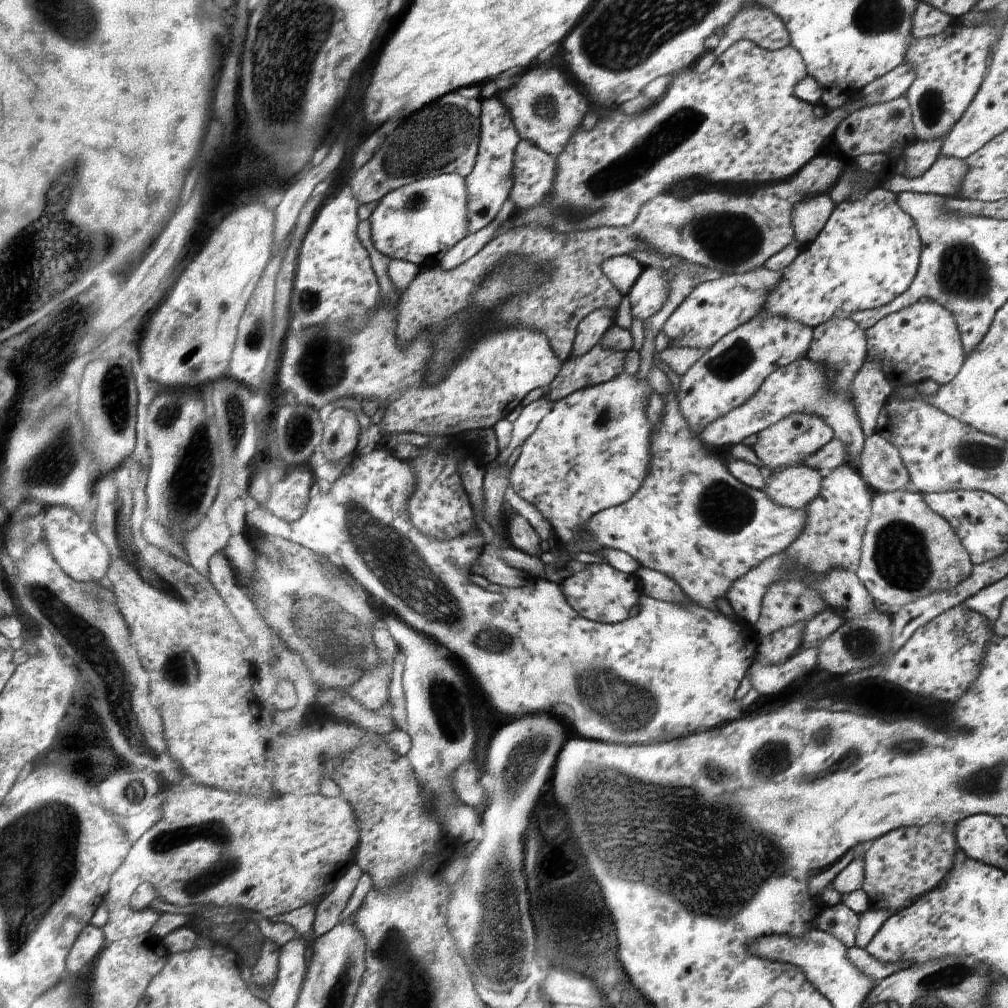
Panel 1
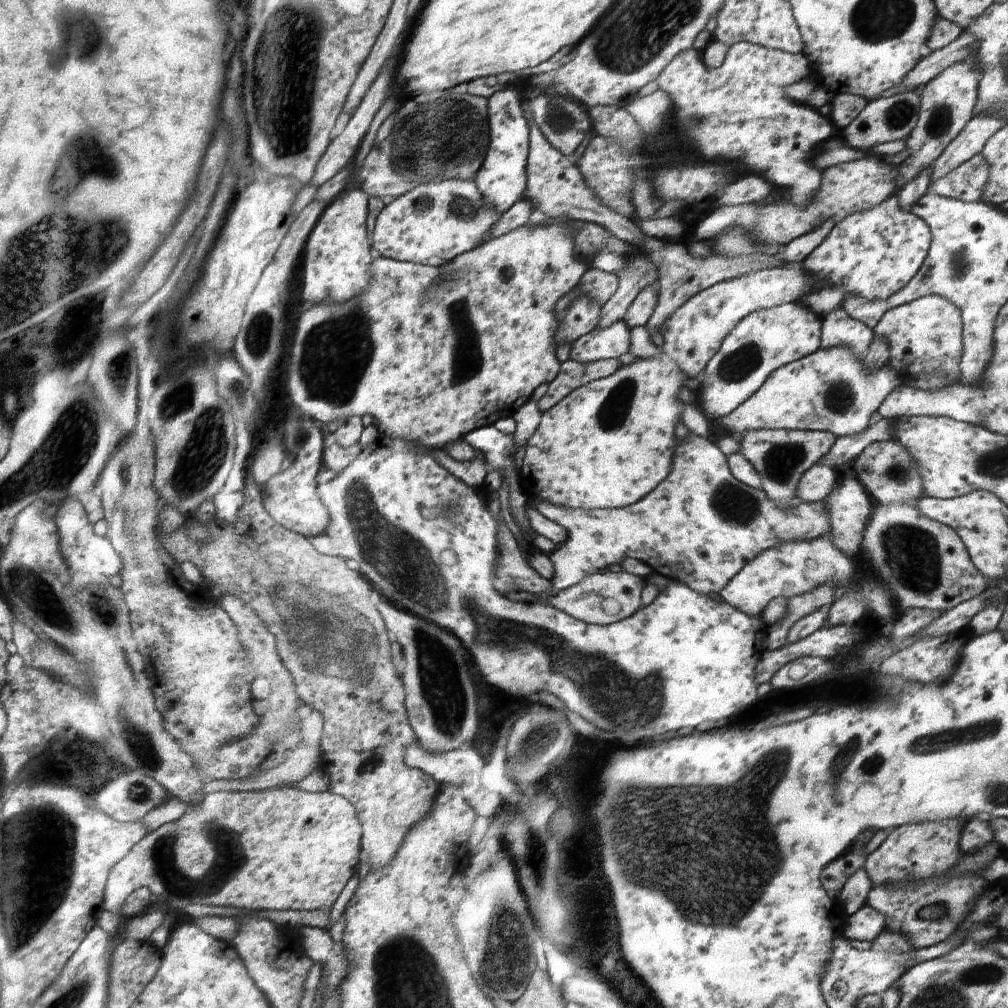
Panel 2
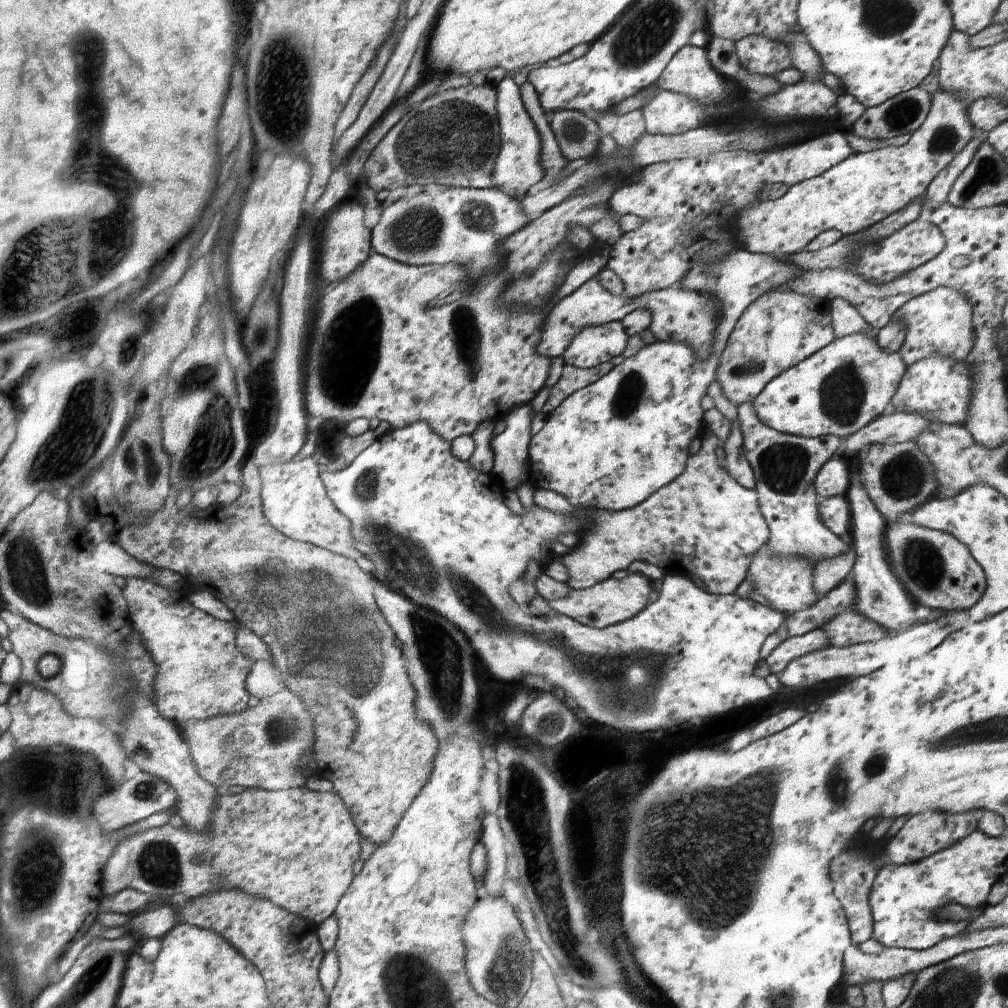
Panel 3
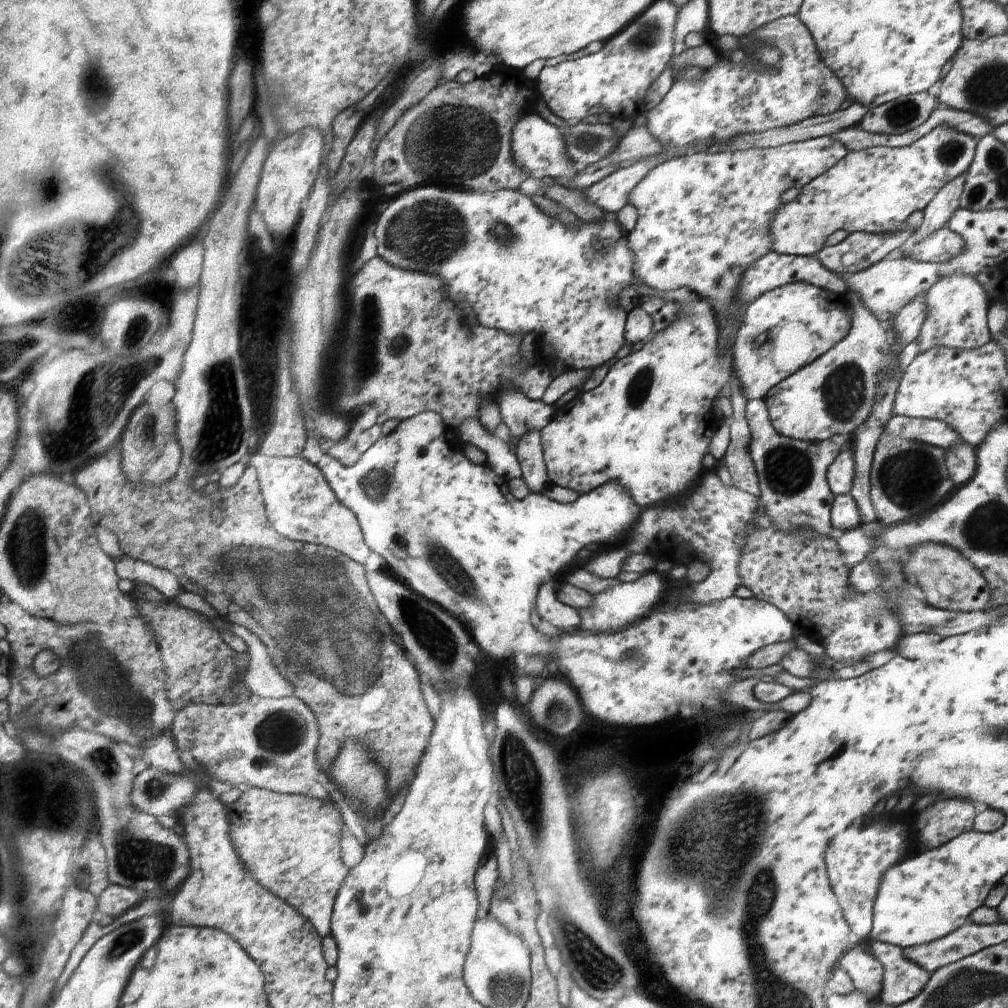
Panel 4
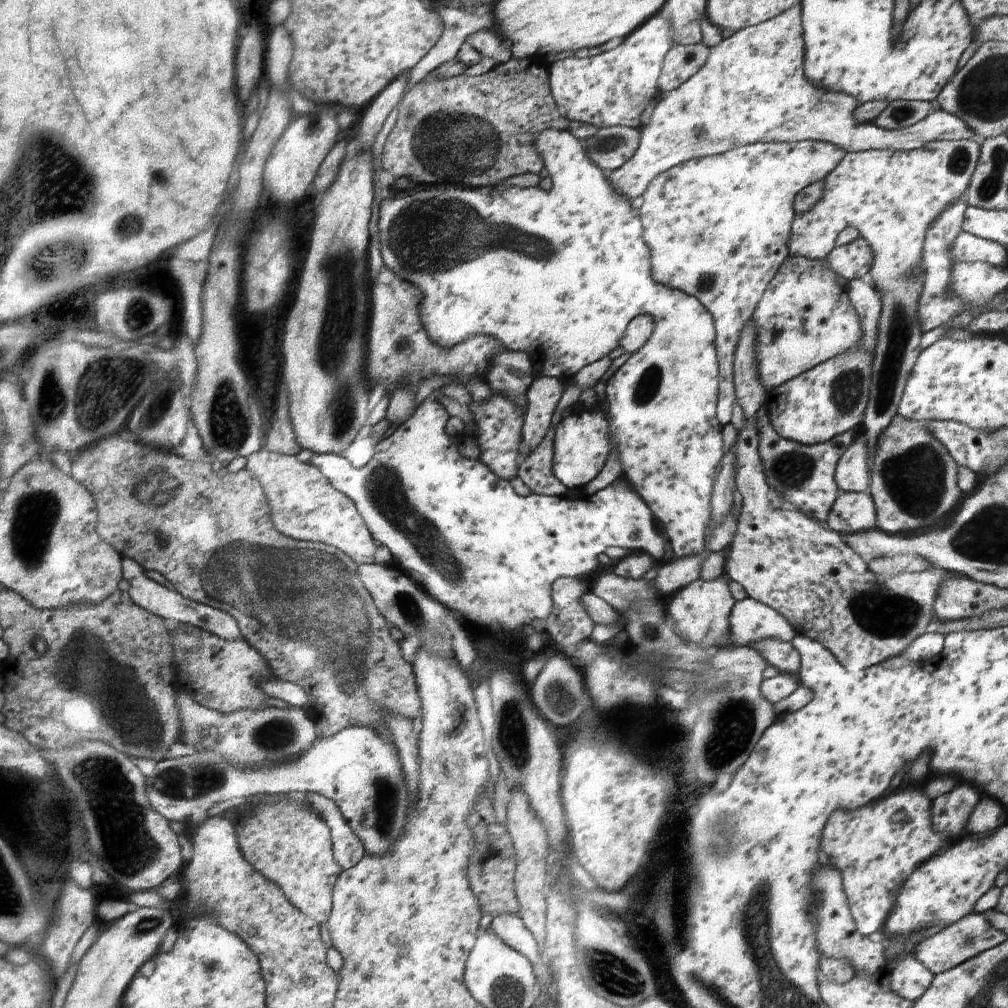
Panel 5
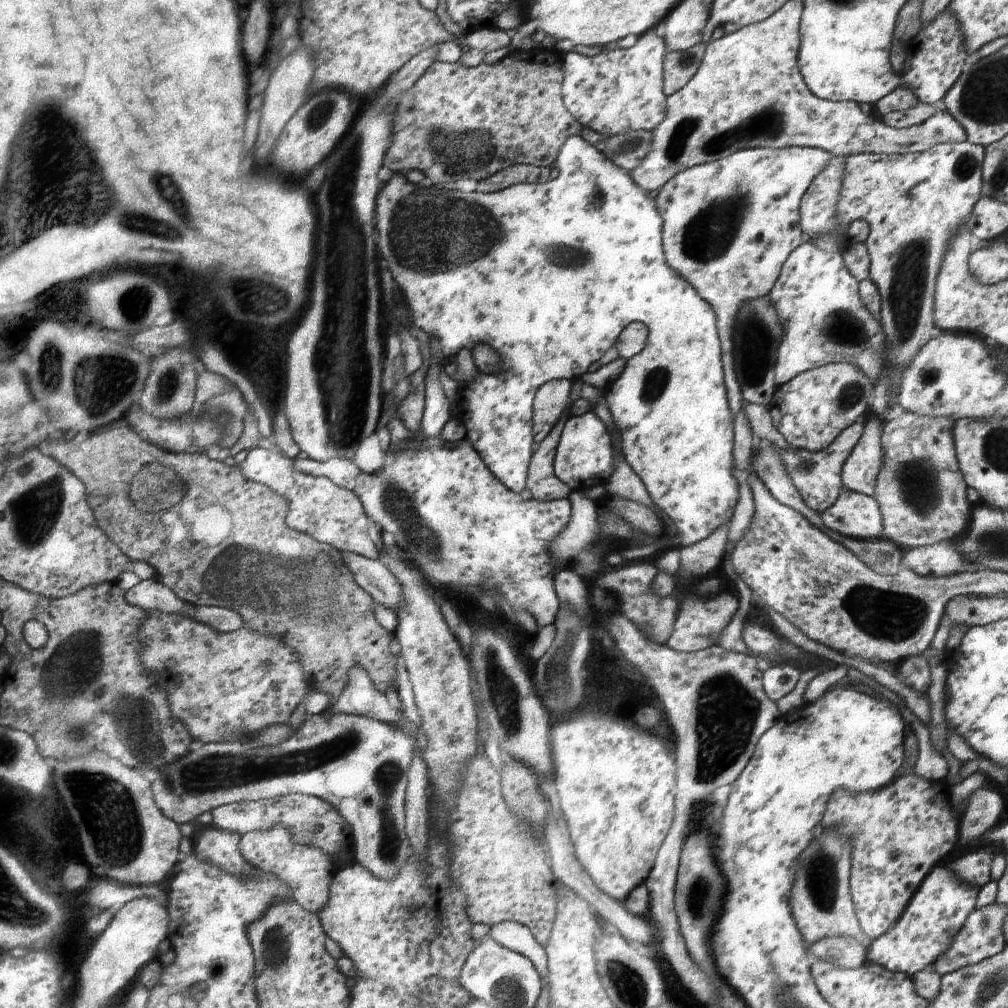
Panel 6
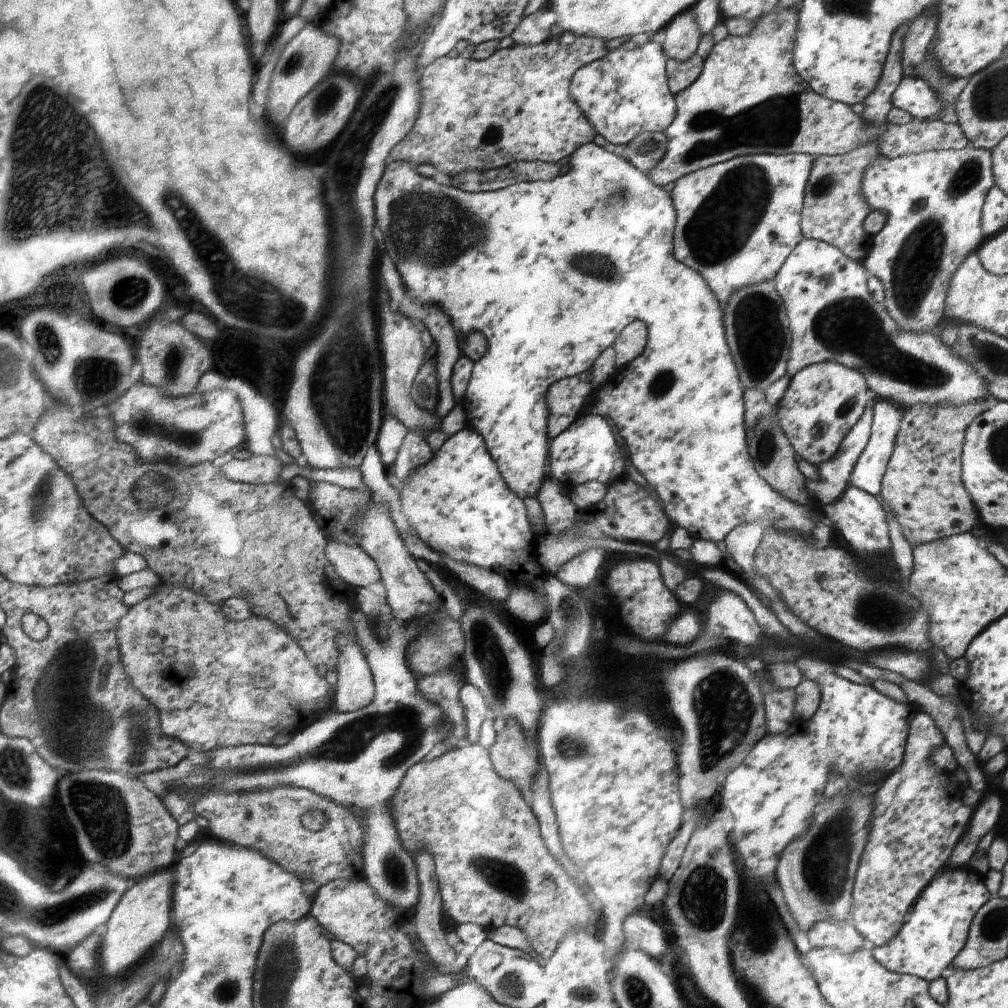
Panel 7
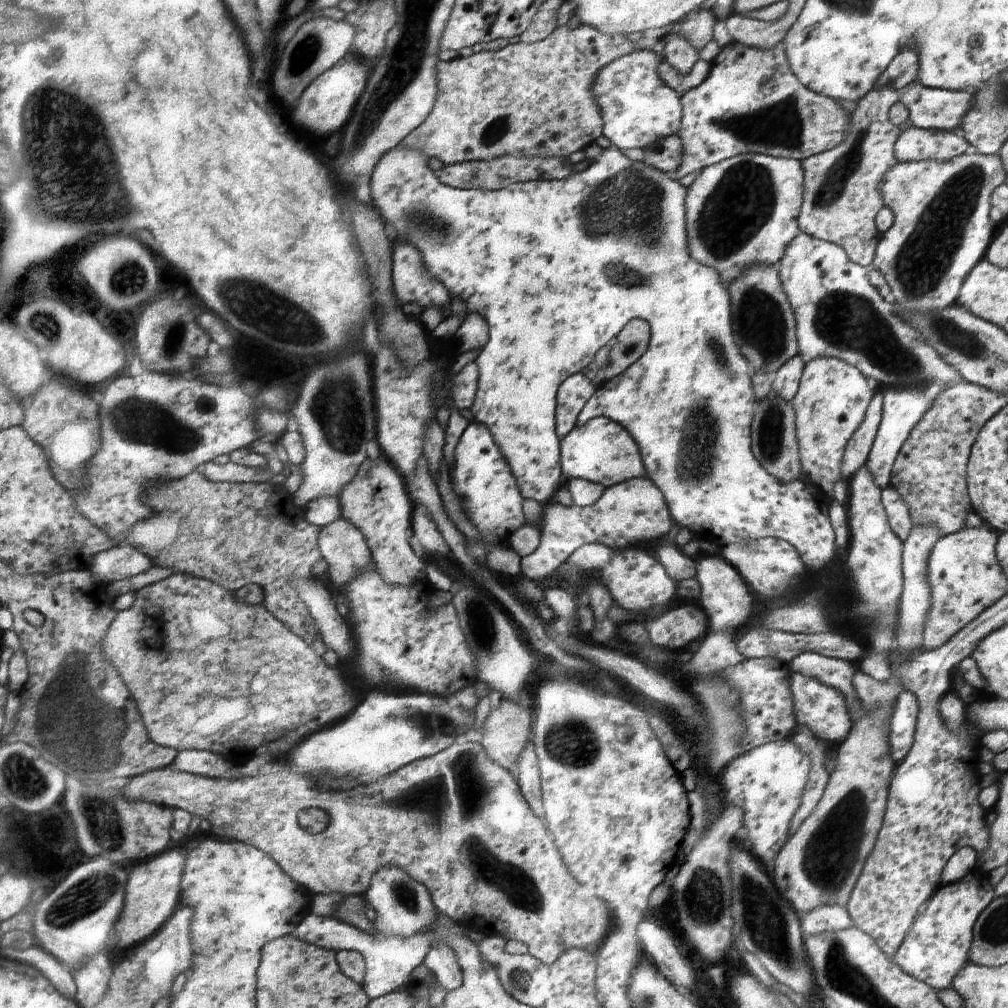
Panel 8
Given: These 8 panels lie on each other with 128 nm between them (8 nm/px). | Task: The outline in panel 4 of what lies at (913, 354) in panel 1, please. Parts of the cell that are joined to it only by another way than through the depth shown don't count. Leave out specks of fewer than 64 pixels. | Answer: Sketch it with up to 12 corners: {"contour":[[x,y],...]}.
{"contour":[[942,276],[920,353],[976,350],[992,340],[990,296],[973,276]]}

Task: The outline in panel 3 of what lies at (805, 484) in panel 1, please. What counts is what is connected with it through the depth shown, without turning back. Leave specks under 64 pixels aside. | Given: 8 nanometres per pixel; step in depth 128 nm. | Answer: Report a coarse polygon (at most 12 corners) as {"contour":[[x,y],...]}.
{"contour":[[844,456],[830,460],[818,476],[820,500],[847,496],[848,465]]}

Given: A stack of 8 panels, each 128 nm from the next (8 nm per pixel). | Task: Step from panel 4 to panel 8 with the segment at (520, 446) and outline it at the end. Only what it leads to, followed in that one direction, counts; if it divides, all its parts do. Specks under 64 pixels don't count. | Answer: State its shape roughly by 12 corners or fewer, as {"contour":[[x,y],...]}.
{"contour":[[582,373],[557,391],[557,433],[567,436],[594,394]]}

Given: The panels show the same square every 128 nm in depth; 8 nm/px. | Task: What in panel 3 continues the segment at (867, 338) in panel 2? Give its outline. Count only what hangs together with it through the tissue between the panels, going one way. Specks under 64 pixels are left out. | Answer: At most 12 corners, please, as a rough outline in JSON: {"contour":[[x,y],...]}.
{"contour":[[831,300],[837,338],[871,332],[850,301]]}

